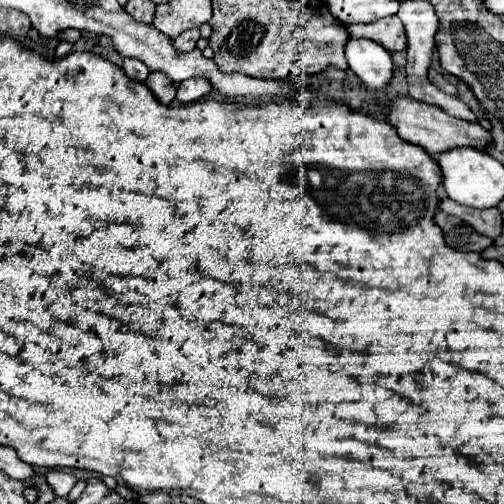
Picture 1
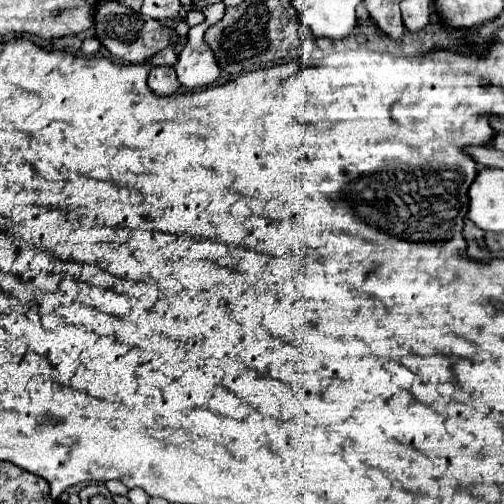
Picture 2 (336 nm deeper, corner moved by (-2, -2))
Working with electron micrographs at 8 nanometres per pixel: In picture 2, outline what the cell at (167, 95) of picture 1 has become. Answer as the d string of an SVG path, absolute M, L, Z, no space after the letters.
M152 67L148 75L148 87L156 95L172 95L178 91L180 83L174 67Z

